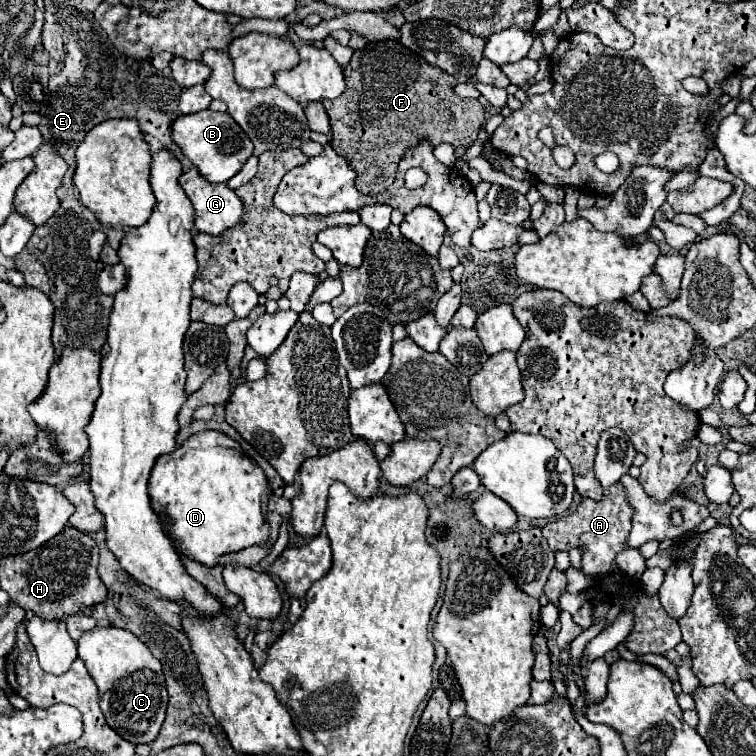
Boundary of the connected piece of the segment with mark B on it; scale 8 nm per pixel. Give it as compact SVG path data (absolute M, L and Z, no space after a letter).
M201 110L195 114L179 116L173 122L171 130L173 130L173 142L181 148L183 156L187 156L189 162L197 166L199 174L209 182L227 182L243 168L247 158L253 154L253 144L247 138L247 134L229 114L223 112Z

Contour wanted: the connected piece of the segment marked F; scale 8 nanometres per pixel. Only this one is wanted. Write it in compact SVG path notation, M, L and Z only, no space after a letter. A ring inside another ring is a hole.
M375 42L367 44L365 50L353 54L351 64L343 70L347 88L335 100L325 100L323 106L331 120L331 146L335 152L347 156L351 166L357 172L355 186L361 194L379 194L389 188L395 180L399 158L403 156L409 144L417 144L419 138L431 140L433 146L441 142L449 142L455 148L467 148L475 142L479 128L485 122L485 108L479 100L459 98L455 94L455 78L427 64L423 58L411 54L401 42Z

